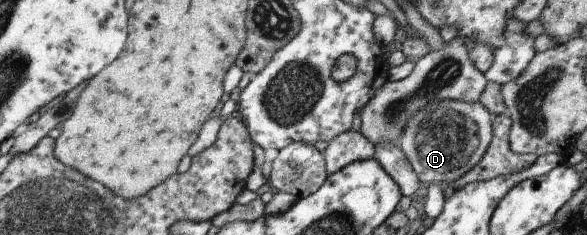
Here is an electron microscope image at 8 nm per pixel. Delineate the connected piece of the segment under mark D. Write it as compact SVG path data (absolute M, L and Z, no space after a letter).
M478 102L427 103L414 113L400 136L398 146L422 185L451 183L463 176L485 154L492 137L492 116Z

